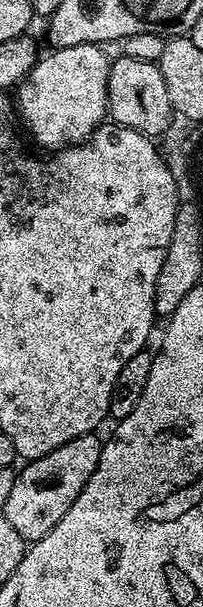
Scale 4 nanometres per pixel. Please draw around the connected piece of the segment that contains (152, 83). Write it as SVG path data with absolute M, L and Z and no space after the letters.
M121 55L113 59L109 70L108 109L111 119L123 128L133 128L153 138L165 133L174 119L170 90L162 78L159 63Z

